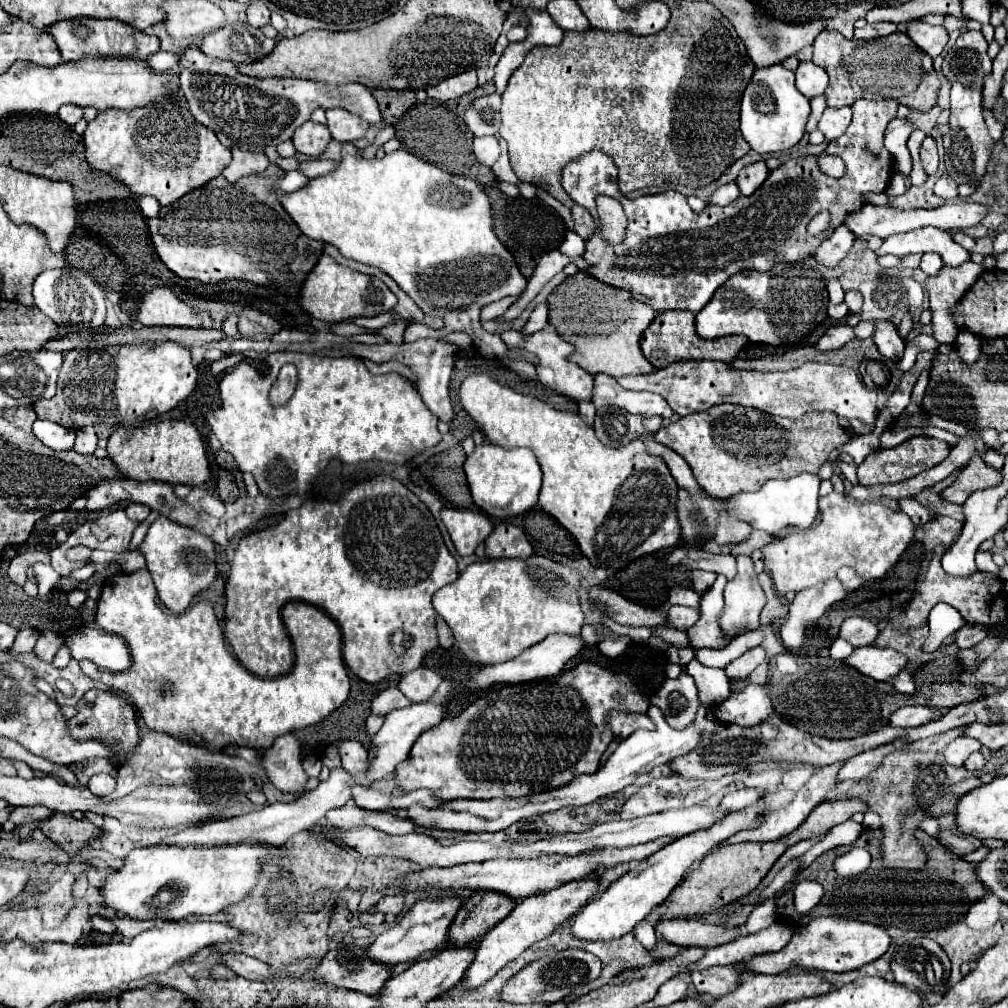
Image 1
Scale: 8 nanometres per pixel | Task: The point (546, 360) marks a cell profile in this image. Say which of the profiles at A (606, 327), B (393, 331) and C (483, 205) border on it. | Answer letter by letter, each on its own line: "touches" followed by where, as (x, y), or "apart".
A: touches (574, 350)
B: apart
C: touches (504, 342)

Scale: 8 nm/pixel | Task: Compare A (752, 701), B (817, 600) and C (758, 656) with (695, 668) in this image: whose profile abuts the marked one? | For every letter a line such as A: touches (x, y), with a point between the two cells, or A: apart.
A: touches (721, 702)
B: apart
C: touches (726, 674)

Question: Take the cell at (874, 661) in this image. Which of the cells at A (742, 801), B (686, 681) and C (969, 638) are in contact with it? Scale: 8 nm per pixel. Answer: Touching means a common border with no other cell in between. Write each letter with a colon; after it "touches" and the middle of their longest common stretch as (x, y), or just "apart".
A: apart
B: apart
C: apart

